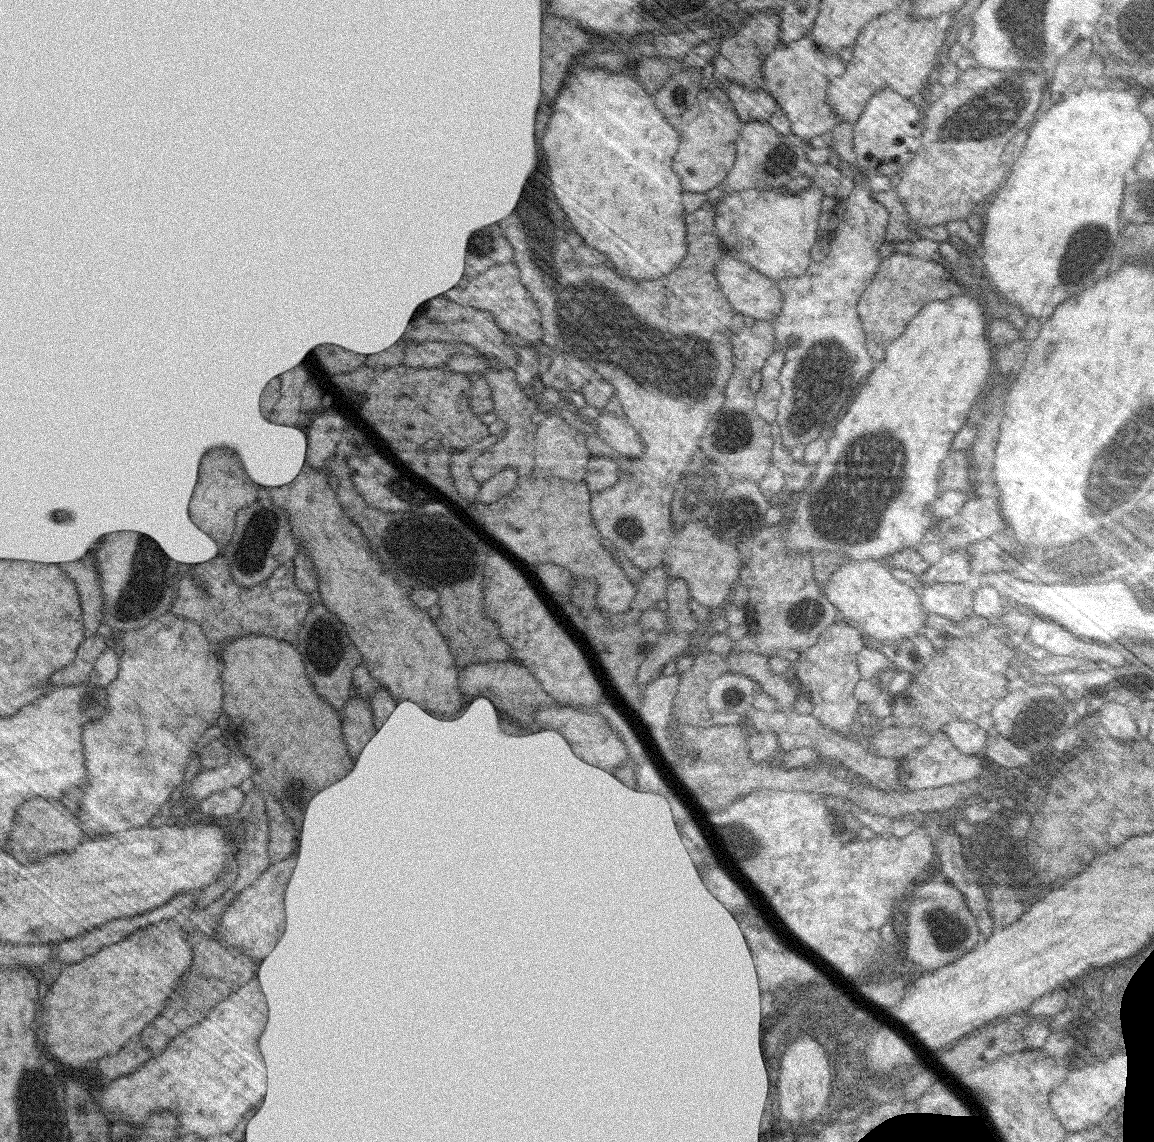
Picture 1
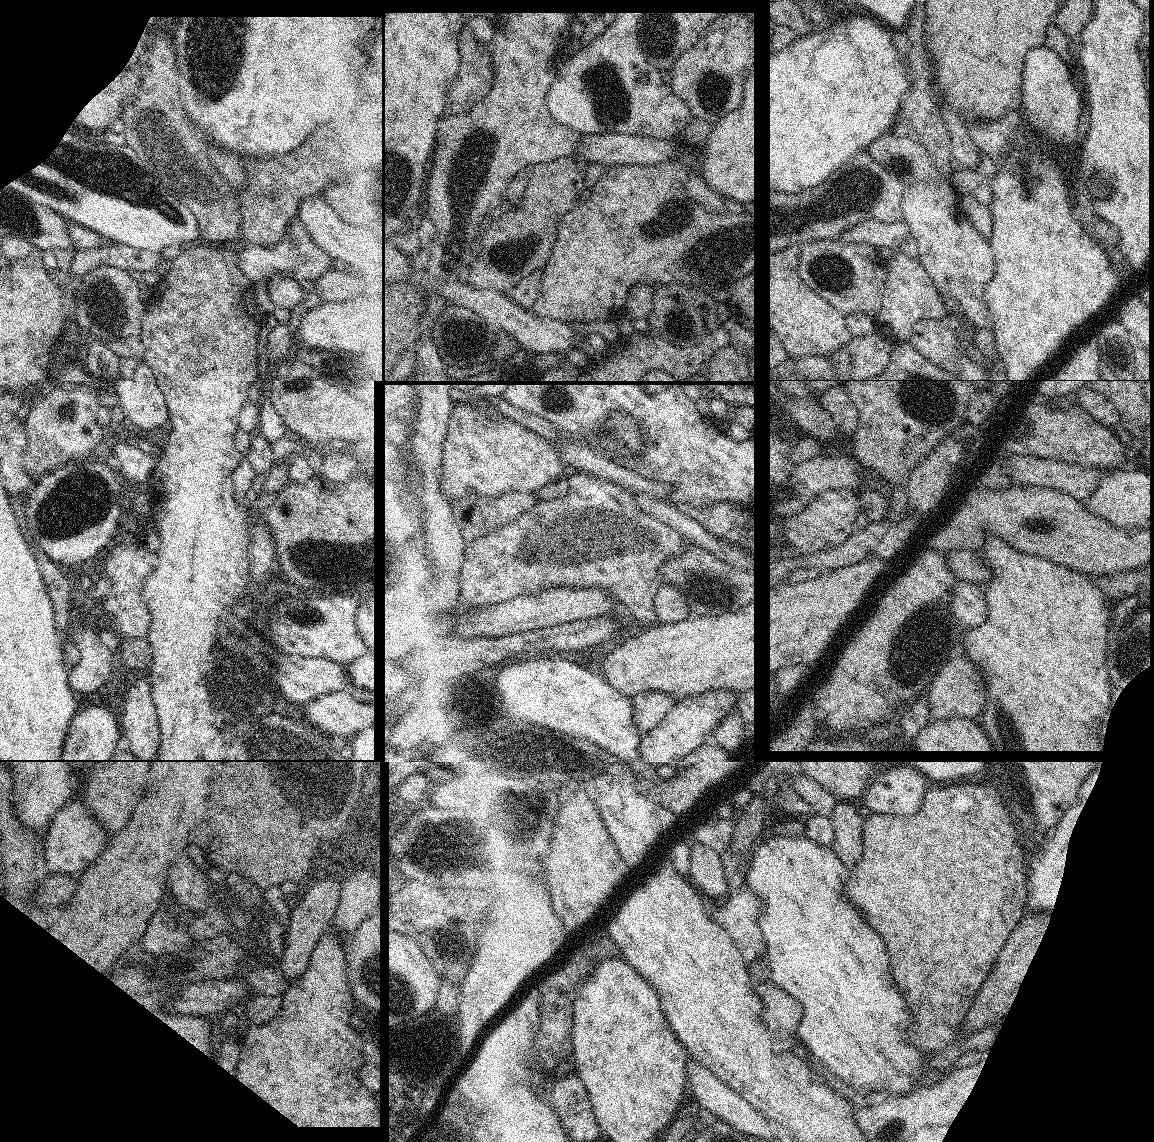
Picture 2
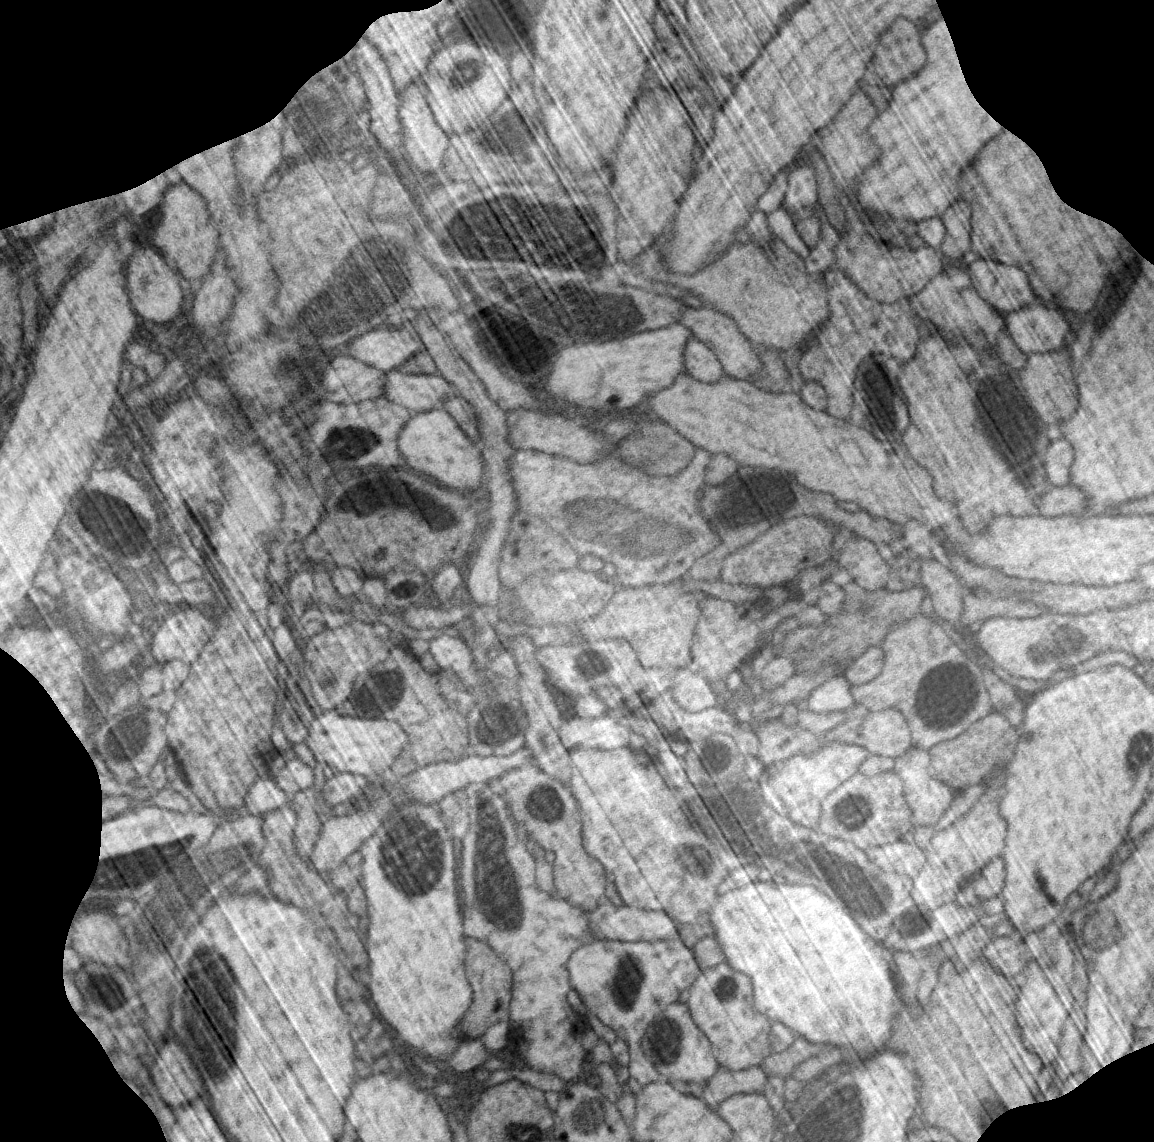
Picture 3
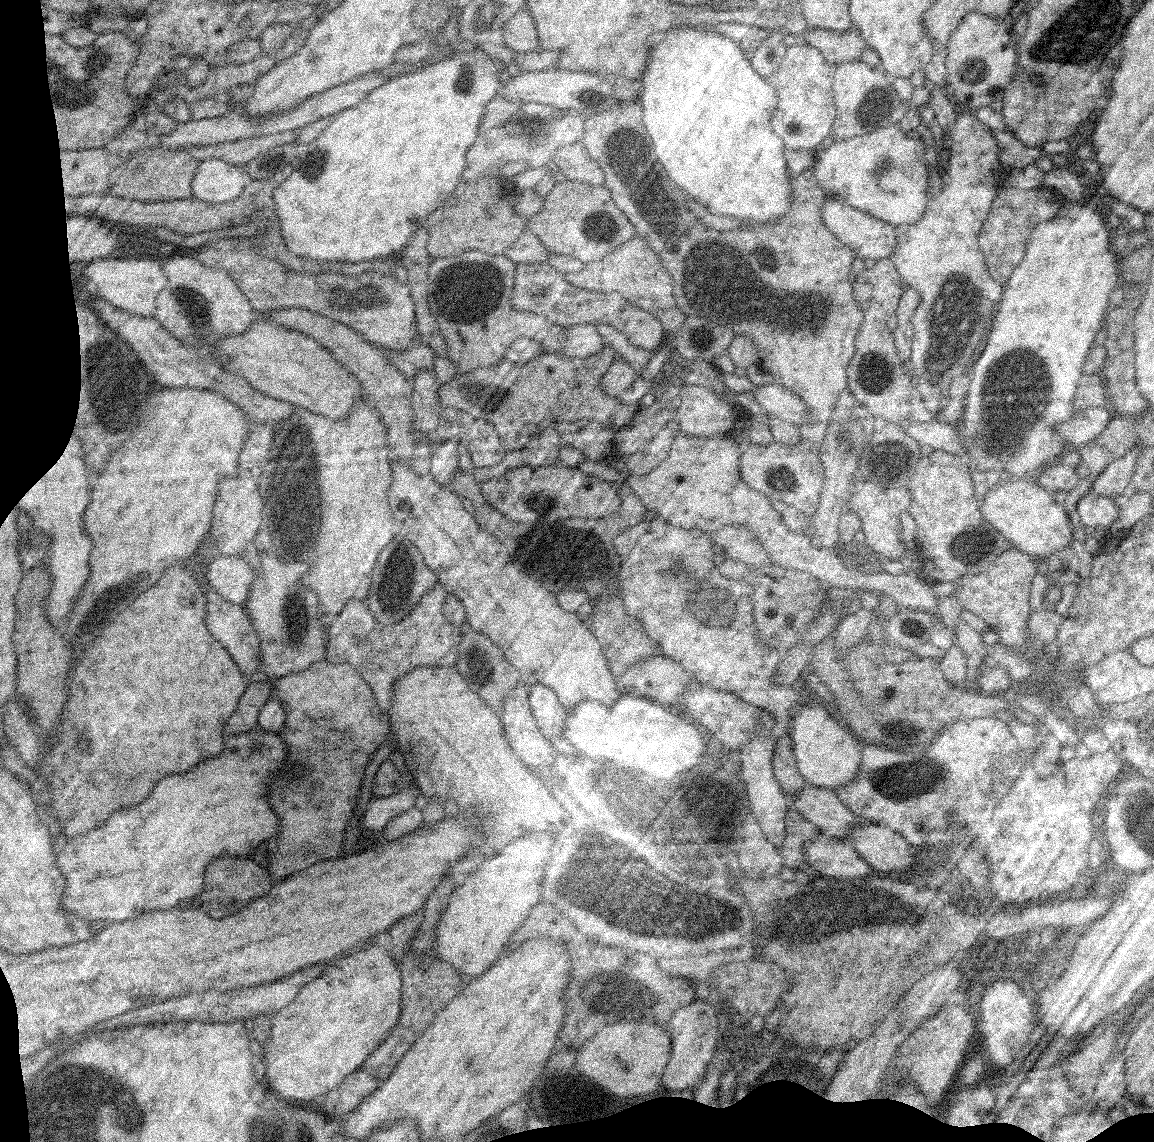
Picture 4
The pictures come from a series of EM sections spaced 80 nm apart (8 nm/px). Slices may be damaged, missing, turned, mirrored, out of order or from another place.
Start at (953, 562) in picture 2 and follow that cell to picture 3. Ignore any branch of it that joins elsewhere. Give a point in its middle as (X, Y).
(1068, 498)

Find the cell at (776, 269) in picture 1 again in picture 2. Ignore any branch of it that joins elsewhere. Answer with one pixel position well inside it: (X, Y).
(609, 87)

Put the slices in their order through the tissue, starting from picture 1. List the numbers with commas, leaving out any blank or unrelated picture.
1, 4, 3, 2

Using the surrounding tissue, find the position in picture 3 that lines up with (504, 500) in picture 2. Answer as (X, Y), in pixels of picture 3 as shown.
(557, 558)

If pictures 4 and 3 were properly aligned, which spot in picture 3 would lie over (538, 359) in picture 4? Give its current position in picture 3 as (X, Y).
(853, 666)

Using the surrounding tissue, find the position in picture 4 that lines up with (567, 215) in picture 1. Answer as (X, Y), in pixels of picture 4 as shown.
(678, 188)

